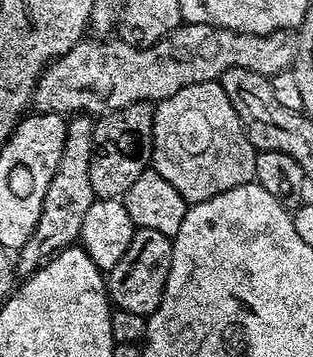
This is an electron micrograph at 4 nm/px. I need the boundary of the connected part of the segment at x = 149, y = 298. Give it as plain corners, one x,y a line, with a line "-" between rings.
136,228
129,243
129,251
121,255
117,267
109,270
106,278
109,300
117,309
124,309
146,318
161,303
165,283
169,279
169,267
173,259
172,238
161,235
161,231

